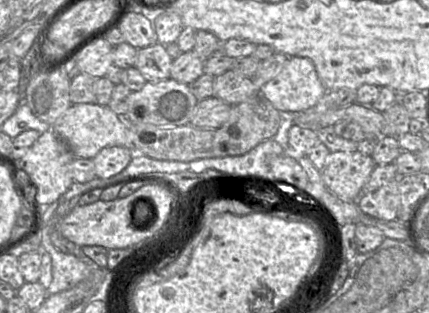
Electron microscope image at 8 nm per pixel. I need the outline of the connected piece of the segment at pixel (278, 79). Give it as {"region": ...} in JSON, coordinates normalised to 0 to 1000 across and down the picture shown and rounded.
{"region":[[[671,182],[664,208],[604,284],[608,307],[655,361],[718,351],[760,294],[732,204],[709,182]]]}

